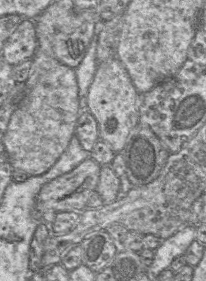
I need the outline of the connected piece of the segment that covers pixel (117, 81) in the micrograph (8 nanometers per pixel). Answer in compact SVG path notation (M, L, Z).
M117 57L98 64L86 96L88 111L98 124L99 138L106 142L115 154L122 152L130 132L139 124L139 93Z

